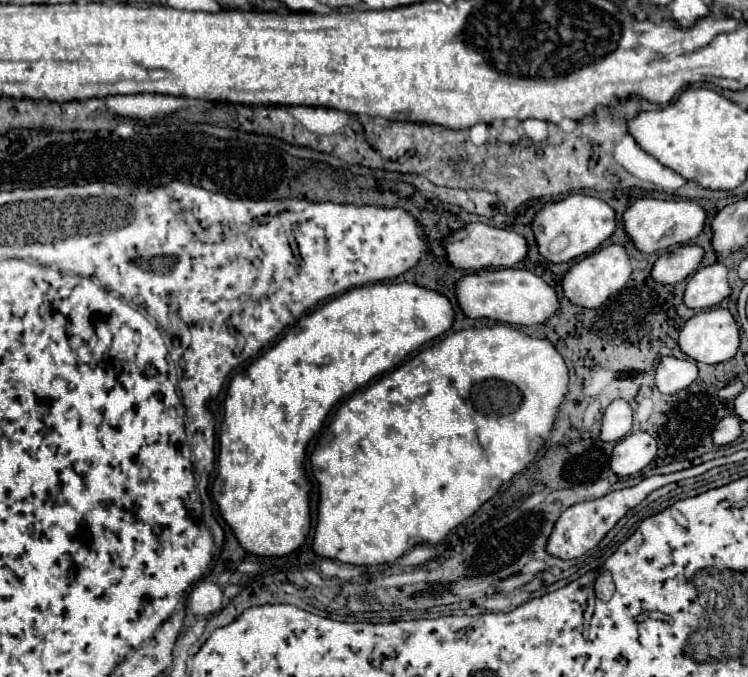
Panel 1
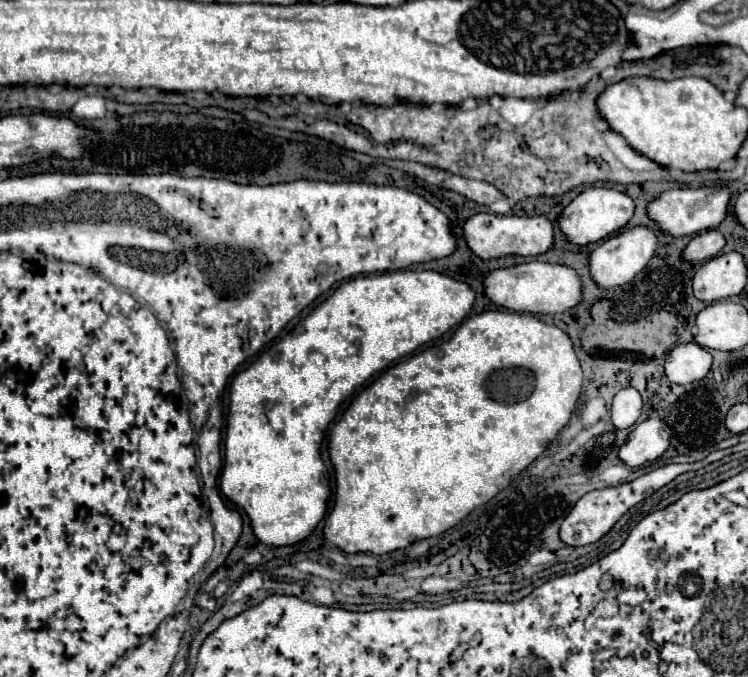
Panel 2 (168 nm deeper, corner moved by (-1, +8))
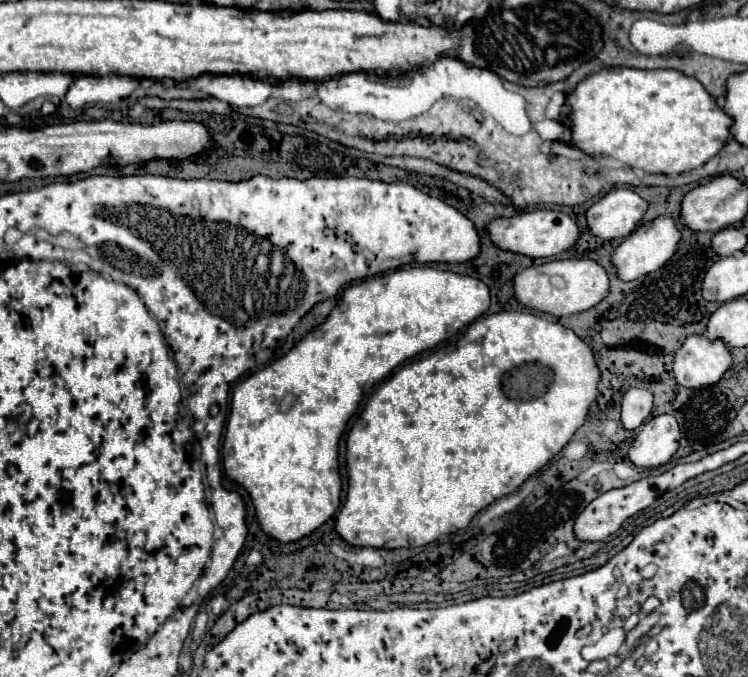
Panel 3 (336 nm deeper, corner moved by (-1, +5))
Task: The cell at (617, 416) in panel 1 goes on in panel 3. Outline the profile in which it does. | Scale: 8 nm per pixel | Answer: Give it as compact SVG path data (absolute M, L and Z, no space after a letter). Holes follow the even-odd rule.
M629 389L621 403L621 423L625 429L637 429L649 415L653 407L653 395L647 389Z

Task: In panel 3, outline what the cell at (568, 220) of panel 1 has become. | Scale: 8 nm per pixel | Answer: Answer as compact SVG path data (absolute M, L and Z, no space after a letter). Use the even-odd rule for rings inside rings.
M619 187L593 203L585 217L593 235L601 239L621 239L637 227L645 211L647 201L643 201L633 189Z

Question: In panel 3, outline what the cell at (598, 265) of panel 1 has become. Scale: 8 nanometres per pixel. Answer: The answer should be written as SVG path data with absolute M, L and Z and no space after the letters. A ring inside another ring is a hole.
M659 217L651 223L637 227L621 245L617 245L611 255L611 263L621 281L633 281L641 275L657 271L663 263L667 263L667 259L671 259L671 255L675 253L677 243L679 243L679 231L675 227L675 221L671 217Z

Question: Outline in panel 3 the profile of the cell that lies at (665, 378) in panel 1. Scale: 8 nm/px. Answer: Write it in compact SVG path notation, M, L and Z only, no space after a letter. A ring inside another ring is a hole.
M691 335L675 353L673 373L683 387L715 385L731 365L729 347L723 341L709 341L703 335Z

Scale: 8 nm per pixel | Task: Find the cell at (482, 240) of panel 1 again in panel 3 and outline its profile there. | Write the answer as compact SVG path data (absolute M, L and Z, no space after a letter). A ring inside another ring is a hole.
M551 209L529 211L529 213L521 213L521 215L513 215L513 217L497 217L497 219L489 221L485 229L487 229L491 243L497 249L521 253L527 257L553 257L553 255L573 247L573 243L579 237L579 229L577 229L575 221L569 215L565 215L561 211L551 211Z

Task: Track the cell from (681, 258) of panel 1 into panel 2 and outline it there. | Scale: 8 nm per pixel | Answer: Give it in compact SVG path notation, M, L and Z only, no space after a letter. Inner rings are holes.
M707 230L703 234L697 234L685 248L683 258L693 260L709 260L717 256L725 246L725 236L719 230Z

